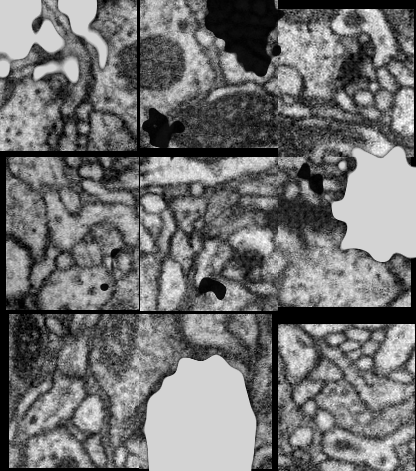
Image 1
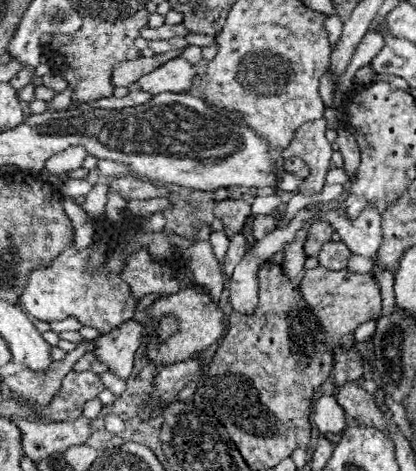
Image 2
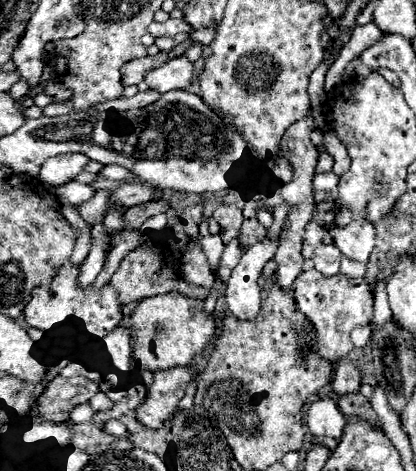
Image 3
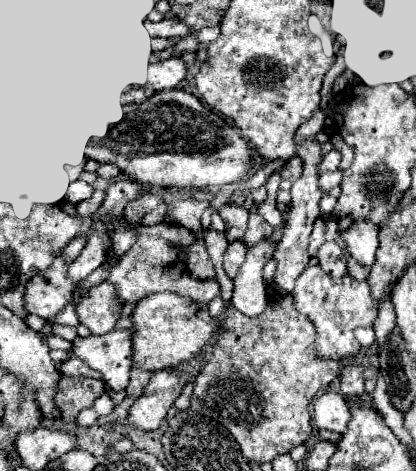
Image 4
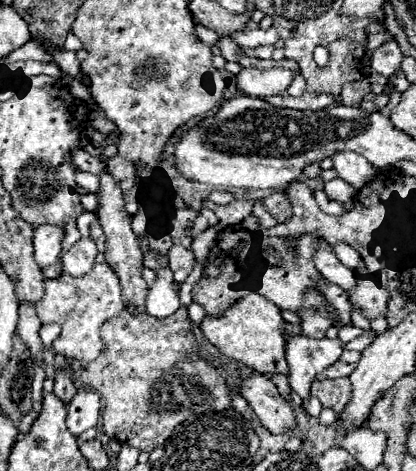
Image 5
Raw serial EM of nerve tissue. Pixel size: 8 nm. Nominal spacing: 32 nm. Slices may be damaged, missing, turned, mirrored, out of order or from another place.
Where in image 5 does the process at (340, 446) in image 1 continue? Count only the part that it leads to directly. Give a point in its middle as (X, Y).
(367, 447)

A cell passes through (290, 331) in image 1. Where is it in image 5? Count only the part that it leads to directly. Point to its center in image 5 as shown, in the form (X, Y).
(306, 357)

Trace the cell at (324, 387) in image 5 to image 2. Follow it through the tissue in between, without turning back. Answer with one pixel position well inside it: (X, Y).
(77, 388)

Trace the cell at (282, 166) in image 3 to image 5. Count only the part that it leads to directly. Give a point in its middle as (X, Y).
(122, 170)

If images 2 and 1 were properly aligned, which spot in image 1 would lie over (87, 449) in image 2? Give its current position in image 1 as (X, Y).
(329, 463)

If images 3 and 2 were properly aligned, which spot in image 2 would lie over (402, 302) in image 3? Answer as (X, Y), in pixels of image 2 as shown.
(408, 300)

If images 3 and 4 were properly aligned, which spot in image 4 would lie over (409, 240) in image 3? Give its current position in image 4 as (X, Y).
(413, 238)

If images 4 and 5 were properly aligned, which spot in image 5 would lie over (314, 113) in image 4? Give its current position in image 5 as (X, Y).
(100, 113)

